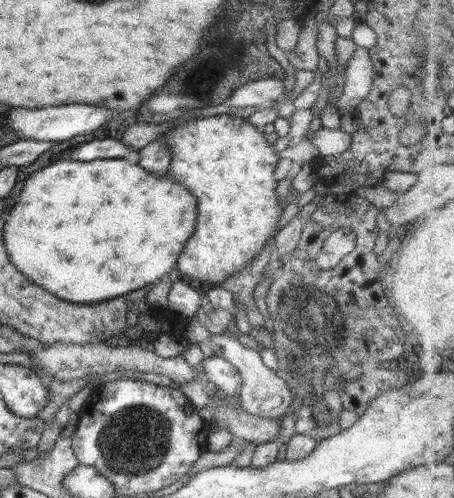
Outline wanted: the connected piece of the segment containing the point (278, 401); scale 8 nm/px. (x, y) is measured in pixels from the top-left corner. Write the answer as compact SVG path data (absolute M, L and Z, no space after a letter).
M231 333L224 336L213 334L208 339L208 344L213 350L213 355L229 362L235 370L238 371L242 380L239 388L240 407L251 416L259 418L271 418L279 420L282 416L289 413L289 403L291 402L291 393L283 379L276 376L275 372L266 368L261 361L259 352L252 344L249 344L245 338L239 334Z

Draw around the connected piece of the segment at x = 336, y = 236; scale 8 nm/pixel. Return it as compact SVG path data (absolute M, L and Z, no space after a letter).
M345 227L332 232L325 239L320 252L317 254L316 265L321 270L331 270L341 258L352 251L355 240L355 234L351 230L346 230Z

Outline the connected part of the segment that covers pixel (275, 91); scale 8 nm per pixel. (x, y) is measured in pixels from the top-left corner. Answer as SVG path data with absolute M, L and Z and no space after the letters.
M267 78L248 82L245 86L237 88L229 98L227 104L233 108L251 108L268 105L283 98L283 83L277 78Z

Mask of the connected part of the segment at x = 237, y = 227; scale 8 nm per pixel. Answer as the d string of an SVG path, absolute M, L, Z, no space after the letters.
M231 114L207 117L189 117L175 123L166 133L157 138L170 154L169 176L184 186L197 201L194 229L185 240L174 267L183 279L196 279L219 285L225 278L244 269L253 257L262 251L269 237L277 232L279 215L282 213L275 194L277 181L273 178L277 153L265 142L265 136L245 118Z

